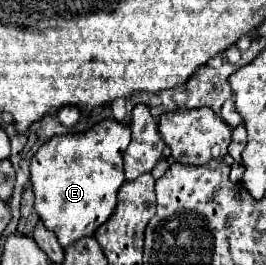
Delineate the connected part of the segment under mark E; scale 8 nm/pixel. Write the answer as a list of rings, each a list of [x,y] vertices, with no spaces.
[[[104,120],[82,134],[66,134],[56,136],[50,142],[42,144],[42,148],[34,154],[30,162],[30,182],[34,190],[34,208],[48,230],[52,230],[62,248],[74,244],[84,236],[94,236],[98,226],[102,226],[118,204],[118,190],[124,184],[124,166],[122,156],[130,144],[130,128],[122,126],[116,120]]]

